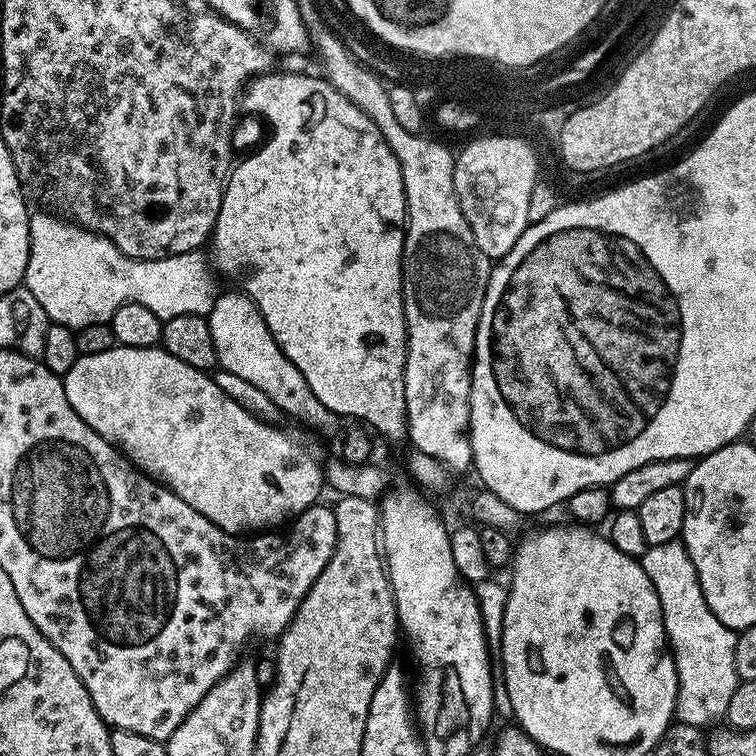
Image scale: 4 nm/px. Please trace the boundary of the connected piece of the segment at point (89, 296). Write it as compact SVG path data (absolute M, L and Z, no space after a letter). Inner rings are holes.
M33 211L28 218L30 258L26 262L23 287L38 298L38 306L46 310L51 323L73 330L107 324L114 310L123 304L146 306L162 322L182 314L207 317L214 306L218 276L203 251L157 260L135 260L122 254L110 238L99 232L82 228L51 211L40 211L44 212Z

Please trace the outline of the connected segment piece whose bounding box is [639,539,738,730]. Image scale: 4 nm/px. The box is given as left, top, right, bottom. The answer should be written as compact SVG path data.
M683 539L650 546L646 554L639 557L639 562L658 594L664 633L668 635L668 647L676 664L680 689L676 695L675 719L701 730L719 725L728 715L730 697L738 683L734 666L737 633L718 622L714 610L706 606L706 598L698 582L698 570L694 570L694 562Z

